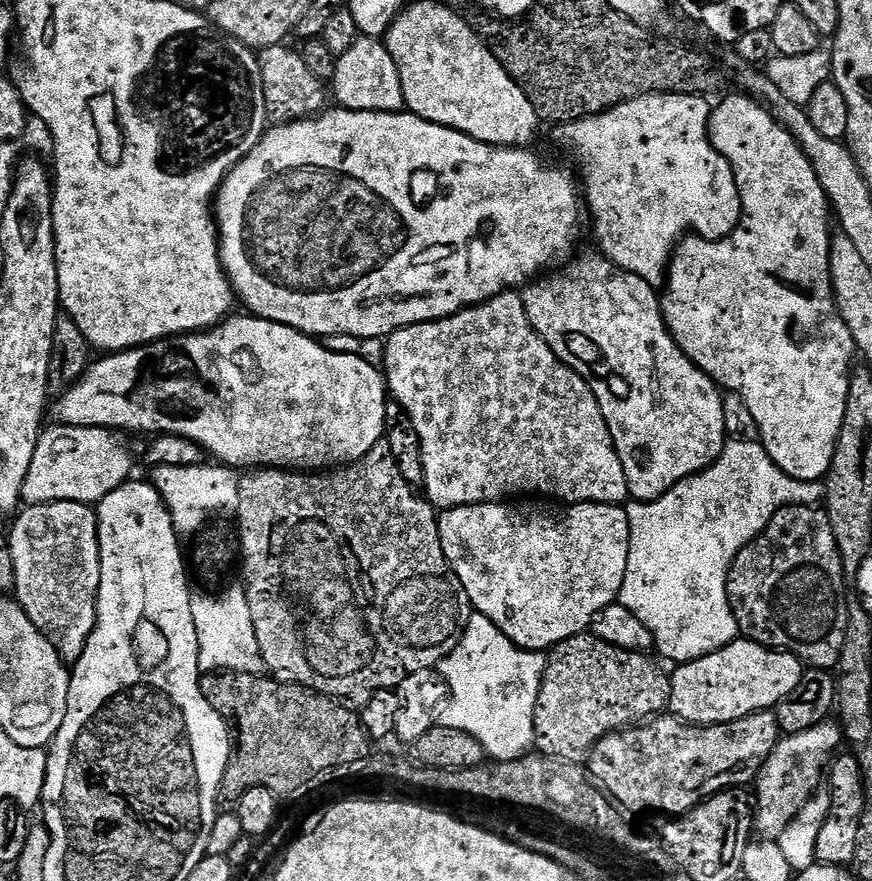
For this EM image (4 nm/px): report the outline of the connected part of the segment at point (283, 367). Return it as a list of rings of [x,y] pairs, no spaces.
[[[243,314],[244,316],[233,315],[231,318],[219,323],[215,328],[207,332],[197,332],[195,334],[189,334],[186,336],[175,337],[174,344],[176,348],[168,348],[165,352],[152,353],[151,347],[145,346],[142,348],[129,349],[126,352],[114,352],[105,355],[104,360],[100,360],[91,365],[90,371],[81,379],[76,385],[73,385],[68,393],[60,400],[60,405],[57,406],[56,412],[60,415],[58,418],[60,424],[73,424],[74,426],[82,426],[83,428],[111,428],[113,430],[125,430],[124,428],[134,428],[136,430],[144,430],[146,432],[152,432],[151,434],[167,434],[169,436],[185,436],[190,438],[196,443],[200,444],[205,451],[216,454],[215,458],[221,465],[227,465],[229,468],[235,470],[243,470],[242,468],[248,468],[246,470],[257,470],[263,468],[278,468],[287,470],[299,470],[301,473],[314,473],[317,470],[336,469],[341,465],[354,464],[356,461],[361,461],[365,456],[371,455],[372,452],[377,451],[378,443],[380,439],[382,441],[386,436],[386,429],[389,427],[390,419],[388,420],[388,396],[390,400],[390,392],[384,389],[384,376],[371,364],[368,360],[363,360],[360,356],[351,356],[348,352],[335,352],[332,348],[327,348],[327,343],[321,342],[315,336],[308,336],[305,332],[300,332],[296,328],[291,328],[285,324],[279,324],[278,322],[270,322],[269,320],[261,320],[260,317],[251,314]]]

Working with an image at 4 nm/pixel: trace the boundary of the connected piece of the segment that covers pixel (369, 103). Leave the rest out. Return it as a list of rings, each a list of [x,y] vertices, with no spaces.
[[[360,36],[346,53],[337,57],[334,90],[339,103],[354,112],[399,112],[406,104],[404,79],[388,47],[379,39]]]

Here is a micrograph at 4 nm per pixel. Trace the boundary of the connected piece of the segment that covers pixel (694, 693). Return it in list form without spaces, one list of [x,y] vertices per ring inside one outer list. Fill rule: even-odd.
[[[737,638],[714,654],[706,654],[671,673],[671,711],[689,724],[729,724],[755,712],[775,709],[791,696],[806,675],[805,661],[791,650],[777,650],[767,643]]]

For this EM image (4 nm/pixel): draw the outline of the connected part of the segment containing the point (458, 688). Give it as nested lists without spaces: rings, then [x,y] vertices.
[[[474,614],[460,644],[438,665],[451,688],[443,727],[472,733],[496,762],[529,755],[538,744],[536,710],[548,661],[544,652],[519,648],[493,620]]]

